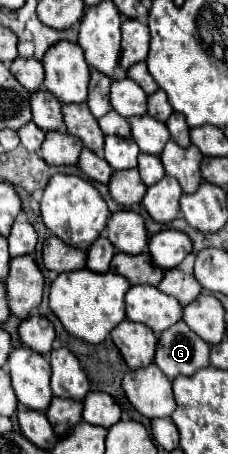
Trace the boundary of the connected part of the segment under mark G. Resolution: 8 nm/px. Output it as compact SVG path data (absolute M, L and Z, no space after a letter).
M184 321L166 329L158 339L154 363L168 379L176 375L194 375L198 369L208 367L210 345L202 341Z

